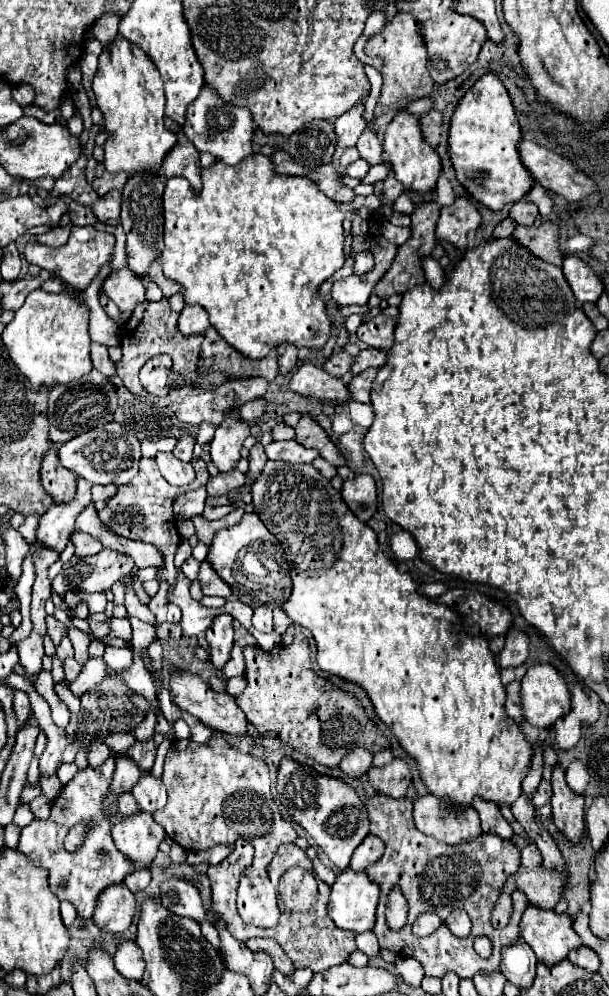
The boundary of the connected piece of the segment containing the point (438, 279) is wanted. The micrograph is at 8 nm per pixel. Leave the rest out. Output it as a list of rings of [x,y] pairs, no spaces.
[[[423,256],[421,262],[423,262],[421,266],[423,266],[423,272],[425,272],[427,282],[433,288],[441,288],[443,286],[443,280],[445,280],[445,270],[439,266],[439,262],[433,256]]]

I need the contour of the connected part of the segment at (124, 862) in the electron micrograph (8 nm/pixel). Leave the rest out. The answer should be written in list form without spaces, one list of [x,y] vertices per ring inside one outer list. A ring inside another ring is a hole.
[[[107,758],[99,768],[85,768],[75,774],[75,778],[61,790],[51,806],[51,814],[47,820],[35,818],[29,826],[23,828],[19,838],[19,850],[27,852],[41,868],[49,870],[49,888],[61,900],[71,900],[77,914],[81,918],[91,918],[95,910],[95,898],[99,892],[111,884],[123,882],[125,876],[137,872],[135,866],[123,852],[119,852],[111,838],[111,818],[103,812],[103,802],[109,794],[113,780],[115,760]],[[77,822],[91,822],[89,834],[83,840],[83,846],[75,852],[67,852],[63,848],[63,840],[67,830],[71,830]],[[65,880],[65,886],[59,886]]]

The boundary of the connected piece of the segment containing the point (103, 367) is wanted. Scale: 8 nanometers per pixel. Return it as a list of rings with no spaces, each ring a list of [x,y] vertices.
[[[93,344],[93,346],[91,346],[91,360],[93,360],[93,368],[97,368],[97,370],[103,372],[103,374],[107,374],[109,378],[117,374],[117,368],[115,368],[115,364],[111,362],[105,346]]]

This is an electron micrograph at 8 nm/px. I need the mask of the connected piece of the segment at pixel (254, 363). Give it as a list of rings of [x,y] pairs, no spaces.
[[[207,328],[205,340],[201,344],[201,360],[199,360],[199,386],[201,388],[215,388],[219,386],[215,380],[225,376],[237,376],[237,378],[249,378],[249,376],[261,376],[265,380],[273,380],[277,376],[277,348],[269,352],[265,358],[251,360],[231,348],[223,340],[223,336],[215,328]]]

